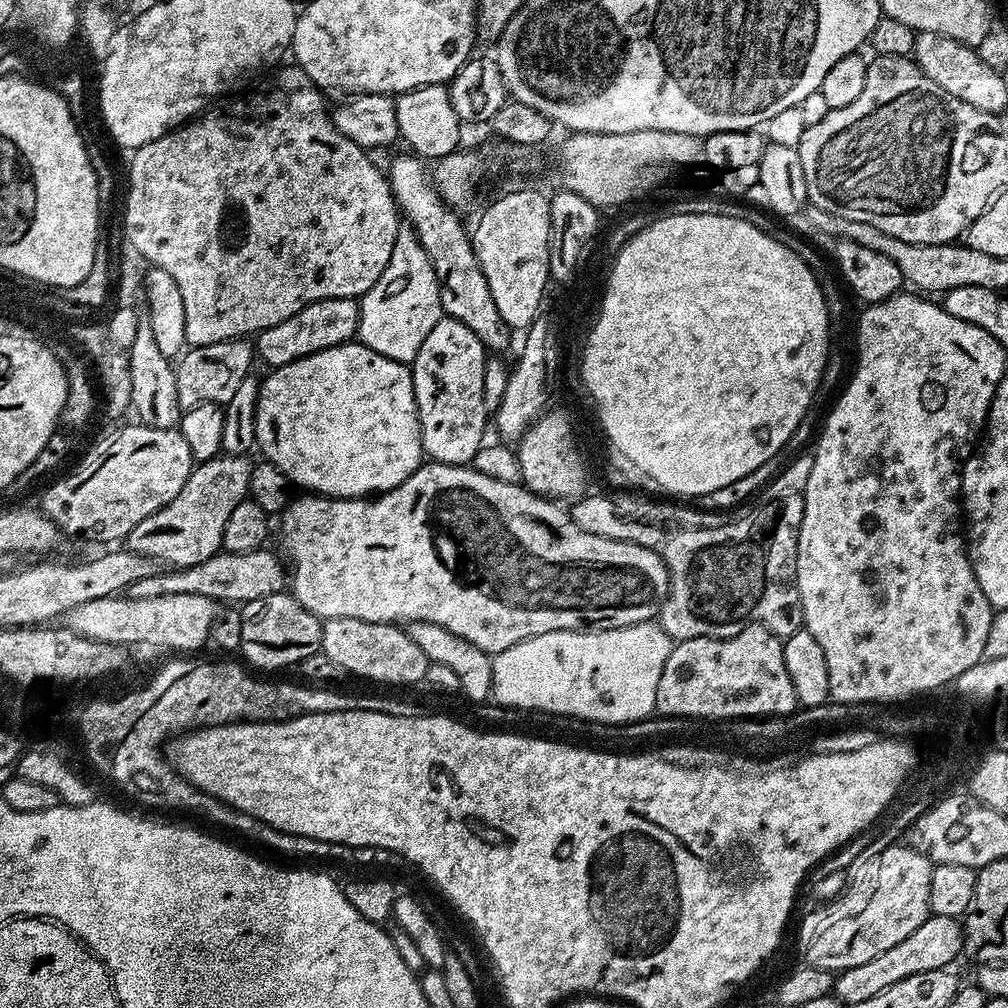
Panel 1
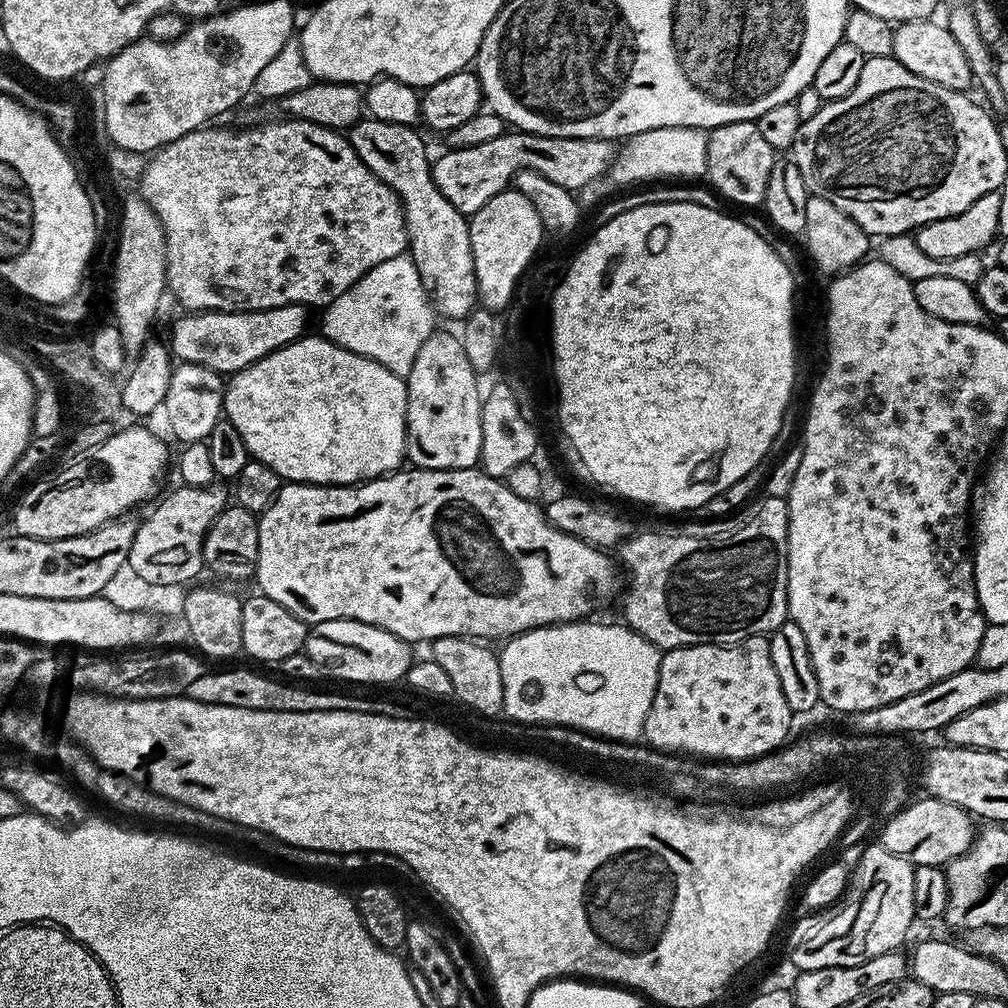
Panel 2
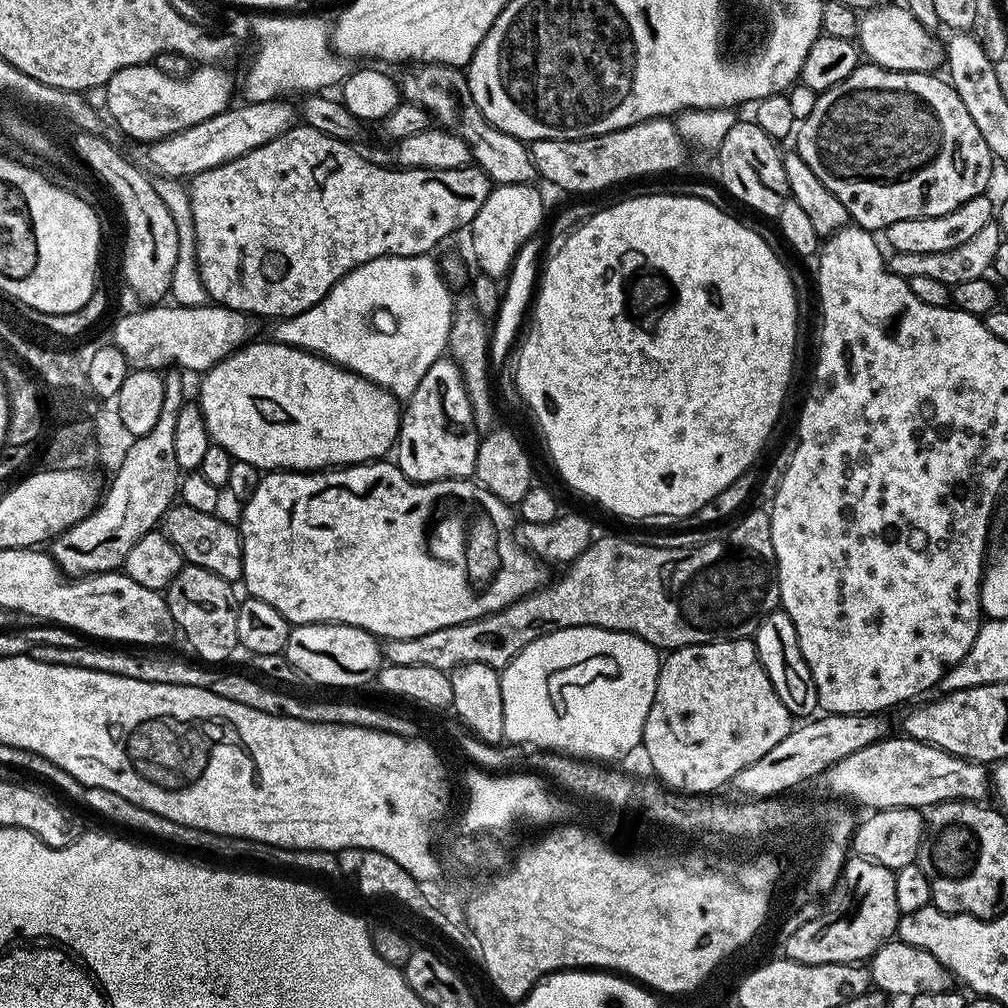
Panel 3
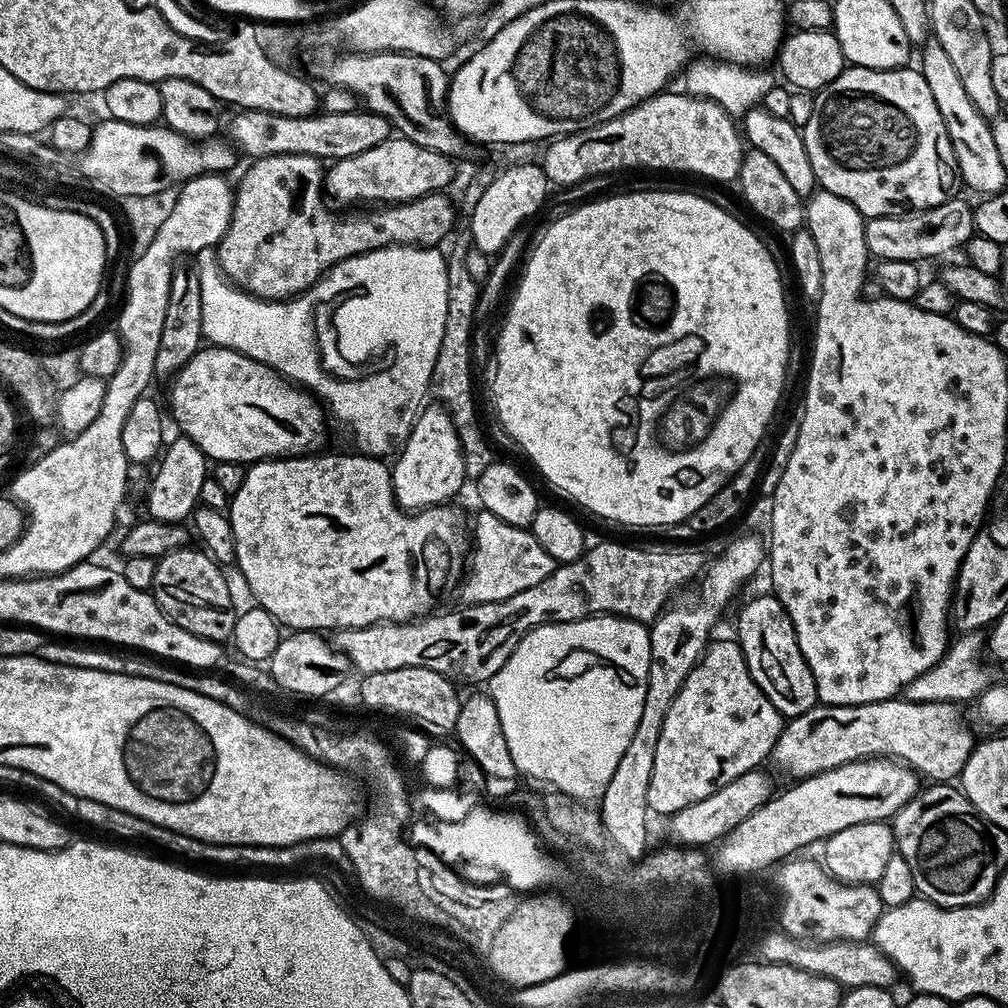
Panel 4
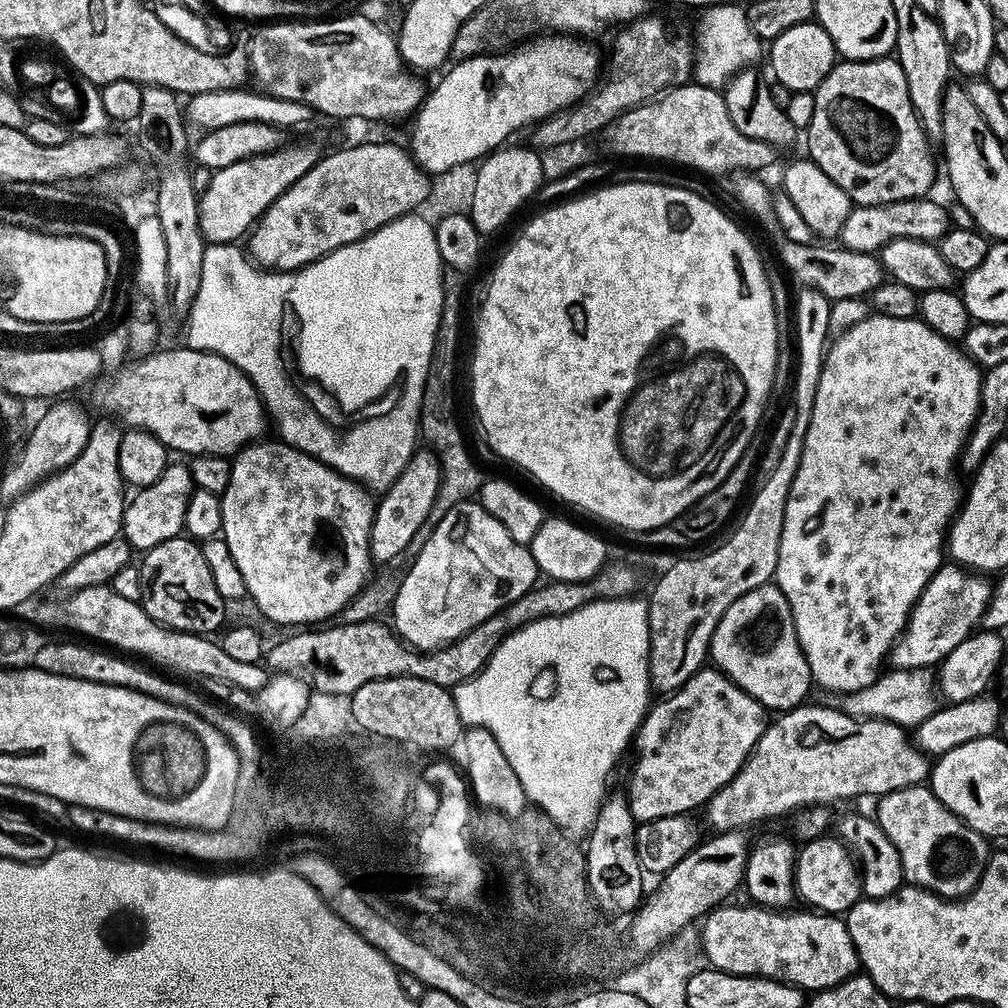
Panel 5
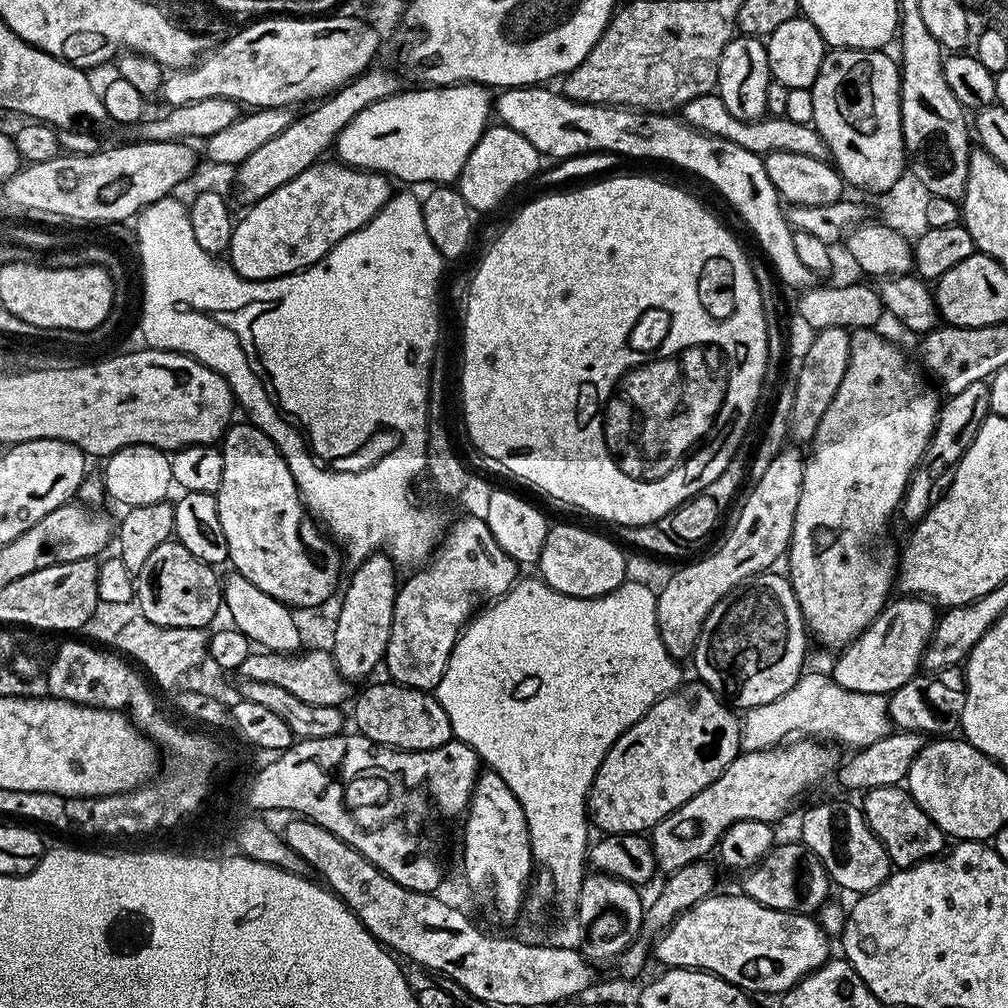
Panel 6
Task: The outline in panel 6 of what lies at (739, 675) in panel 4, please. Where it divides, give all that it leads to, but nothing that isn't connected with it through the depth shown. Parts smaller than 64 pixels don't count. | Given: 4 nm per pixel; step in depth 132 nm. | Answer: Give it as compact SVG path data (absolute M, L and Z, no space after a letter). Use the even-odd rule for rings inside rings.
M693 682L689 688L687 686L681 687L679 690L671 692L669 696L662 697L654 706L650 706L650 710L646 710L644 717L638 722L634 722L634 726L627 728L614 742L614 746L610 746L606 758L602 758L602 762L598 766L598 774L594 774L594 782L588 791L588 819L591 827L593 829L601 828L599 831L604 834L613 832L639 832L644 834L662 818L666 818L671 812L678 810L678 806L690 802L690 798L694 798L694 794L698 794L698 790L706 790L706 786L710 786L710 782L714 782L714 778L718 778L718 774L722 774L722 770L726 770L726 766L730 766L730 762L734 762L734 758L740 755L742 751L740 746L742 720L739 715L735 716L735 714L737 715L714 689L707 688L705 684L699 682Z

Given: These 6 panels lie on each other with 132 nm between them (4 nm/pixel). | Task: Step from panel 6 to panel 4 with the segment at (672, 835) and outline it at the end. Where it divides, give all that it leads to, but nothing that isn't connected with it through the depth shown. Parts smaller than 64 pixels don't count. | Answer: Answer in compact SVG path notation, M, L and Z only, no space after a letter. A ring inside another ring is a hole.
M907 698L870 702L869 704L820 704L806 710L801 716L793 716L780 731L780 737L772 747L771 763L776 763L791 778L816 776L826 770L834 770L855 760L887 758L899 760L913 772L932 782L952 782L966 766L974 747L972 732L960 717L961 709L950 702L914 702Z

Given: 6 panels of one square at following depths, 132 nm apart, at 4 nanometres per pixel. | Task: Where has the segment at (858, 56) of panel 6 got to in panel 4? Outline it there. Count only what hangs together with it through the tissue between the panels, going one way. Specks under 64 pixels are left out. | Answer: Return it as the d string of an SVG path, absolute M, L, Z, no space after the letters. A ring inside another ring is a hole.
M845 67L834 82L815 93L814 114L810 114L810 122L802 129L817 185L823 191L838 194L838 198L846 198L846 202L853 204L866 218L921 212L954 196L952 183L957 183L958 171L946 122L931 97L922 72L907 67Z

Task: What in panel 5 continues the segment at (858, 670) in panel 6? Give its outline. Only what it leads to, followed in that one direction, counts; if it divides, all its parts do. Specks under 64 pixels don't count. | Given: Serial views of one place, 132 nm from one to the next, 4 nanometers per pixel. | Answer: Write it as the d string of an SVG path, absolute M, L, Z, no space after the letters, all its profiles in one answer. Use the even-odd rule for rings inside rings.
M945 562L926 582L918 602L908 615L908 624L893 644L890 664L893 669L927 668L939 665L941 660L961 642L981 627L984 611L992 597L993 581L987 575Z

